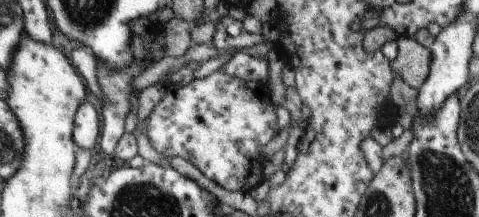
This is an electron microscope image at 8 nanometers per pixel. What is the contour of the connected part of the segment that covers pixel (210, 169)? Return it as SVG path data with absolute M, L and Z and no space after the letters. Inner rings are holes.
M219 70L182 87L173 82L166 84L166 92L154 107L144 129L154 150L163 156L180 156L222 188L250 193L262 183L265 164L262 148L278 132L275 122L275 106L270 98L270 87L265 82L247 81Z

